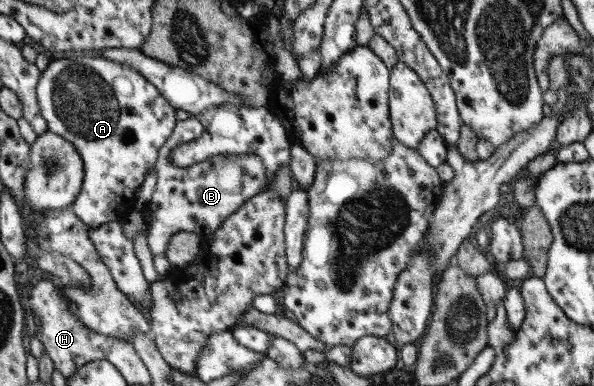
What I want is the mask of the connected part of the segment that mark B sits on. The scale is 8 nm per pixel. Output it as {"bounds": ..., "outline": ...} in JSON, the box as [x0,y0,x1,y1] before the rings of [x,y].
{"bounds":[146,116,266,256],"outline":[[[196,116],[177,120],[170,137],[158,149],[153,171],[156,175],[155,188],[146,204],[150,209],[150,222],[146,240],[151,256],[164,255],[166,244],[176,232],[194,232],[206,236],[215,231],[220,223],[230,216],[243,202],[266,188],[266,175],[256,155],[214,156],[184,169],[170,164],[170,153],[176,147],[191,143],[202,136],[202,124]]]}

